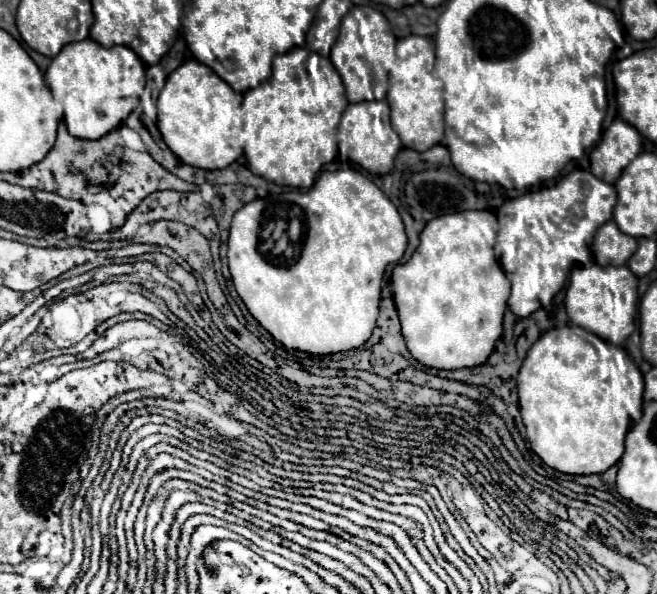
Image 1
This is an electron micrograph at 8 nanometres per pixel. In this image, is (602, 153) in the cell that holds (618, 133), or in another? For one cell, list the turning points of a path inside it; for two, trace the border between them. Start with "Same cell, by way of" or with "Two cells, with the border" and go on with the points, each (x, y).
Same cell, by way of (611, 143)

